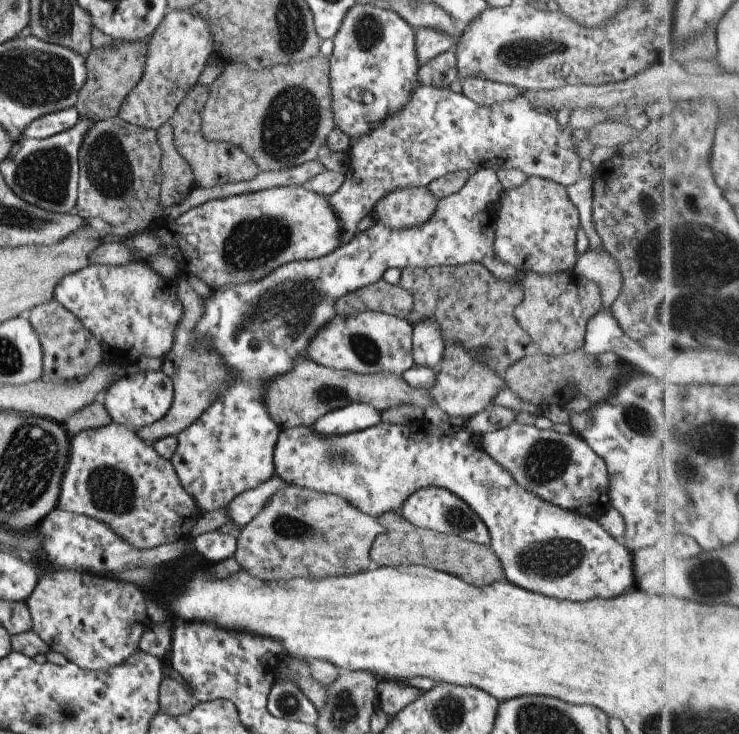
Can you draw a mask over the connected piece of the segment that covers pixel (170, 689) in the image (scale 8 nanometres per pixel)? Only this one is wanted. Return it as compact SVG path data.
M167 675L158 686L158 702L161 712L174 718L189 714L194 706L201 703L188 694L182 684Z

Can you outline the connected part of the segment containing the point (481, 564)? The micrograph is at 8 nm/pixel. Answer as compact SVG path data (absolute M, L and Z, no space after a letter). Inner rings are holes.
M400 511L384 513L376 519L385 530L374 538L371 546L370 556L375 566L426 565L456 575L476 587L504 580L501 562L490 546L470 542L454 533L446 534L414 526L402 516Z

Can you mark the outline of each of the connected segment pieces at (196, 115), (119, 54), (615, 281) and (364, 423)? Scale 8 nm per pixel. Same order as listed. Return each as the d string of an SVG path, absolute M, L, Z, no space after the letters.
M198 83L186 95L186 98L178 105L174 114L170 117L169 125L173 128L173 139L177 151L190 163L193 170L193 178L196 186L213 187L216 185L223 185L226 183L237 183L240 181L247 181L254 178L259 173L259 166L256 161L248 154L246 154L239 146L234 143L226 141L211 141L207 139L201 129L201 112L205 107L206 101L209 97L211 86Z
M150 36L137 41L112 40L110 45L90 49L85 54L87 75L85 83L80 87L75 107L80 117L92 119L94 122L117 116L117 110L126 95L140 82L147 59Z
M602 244L597 249L588 249L577 257L574 272L581 277L587 278L600 289L603 308L608 308L618 298L623 285L623 276L619 269L619 262L611 255Z
M352 403L326 413L310 426L326 436L348 434L378 424L381 421L380 412L371 404Z

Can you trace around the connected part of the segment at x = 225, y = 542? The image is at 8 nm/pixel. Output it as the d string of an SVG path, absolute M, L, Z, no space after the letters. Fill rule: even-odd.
M208 531L193 539L193 546L209 565L232 557L237 549L236 534Z

